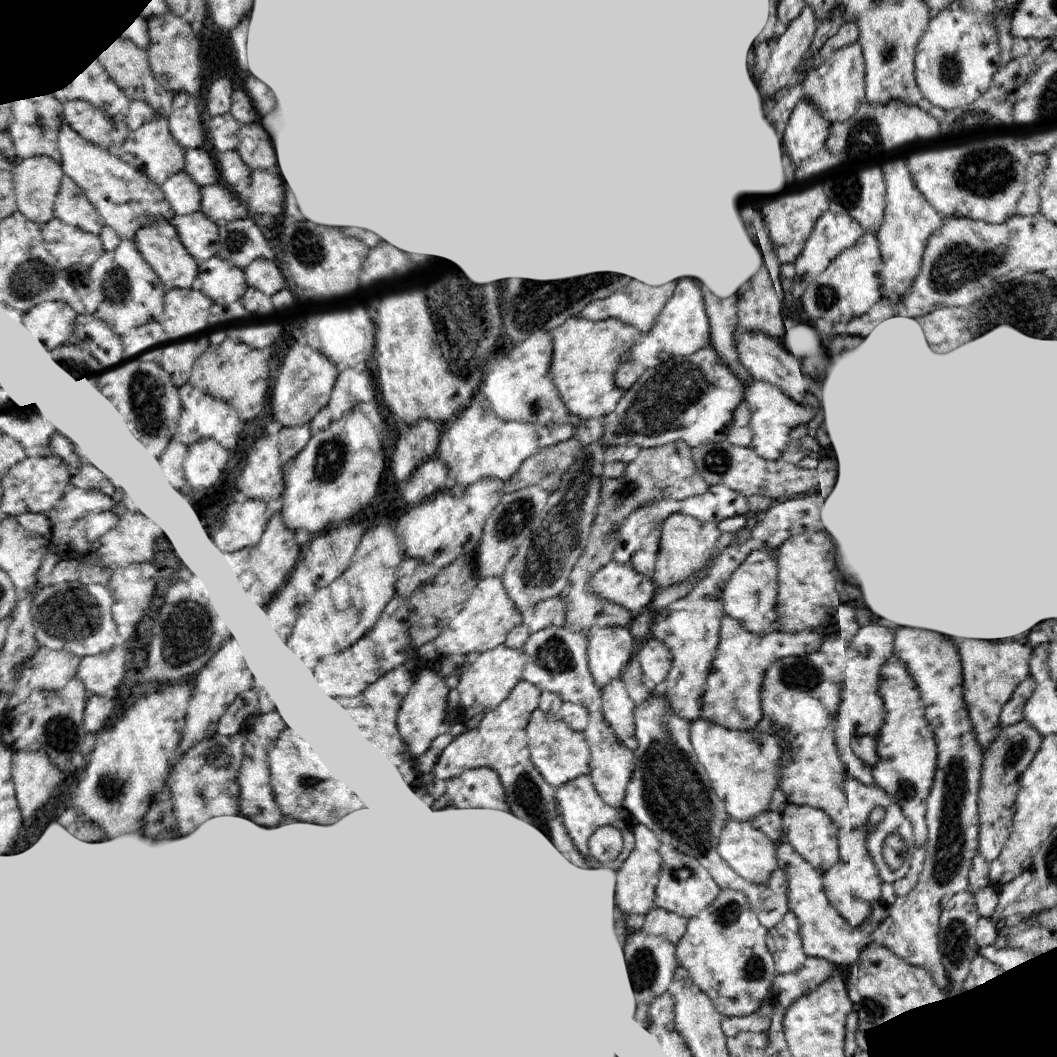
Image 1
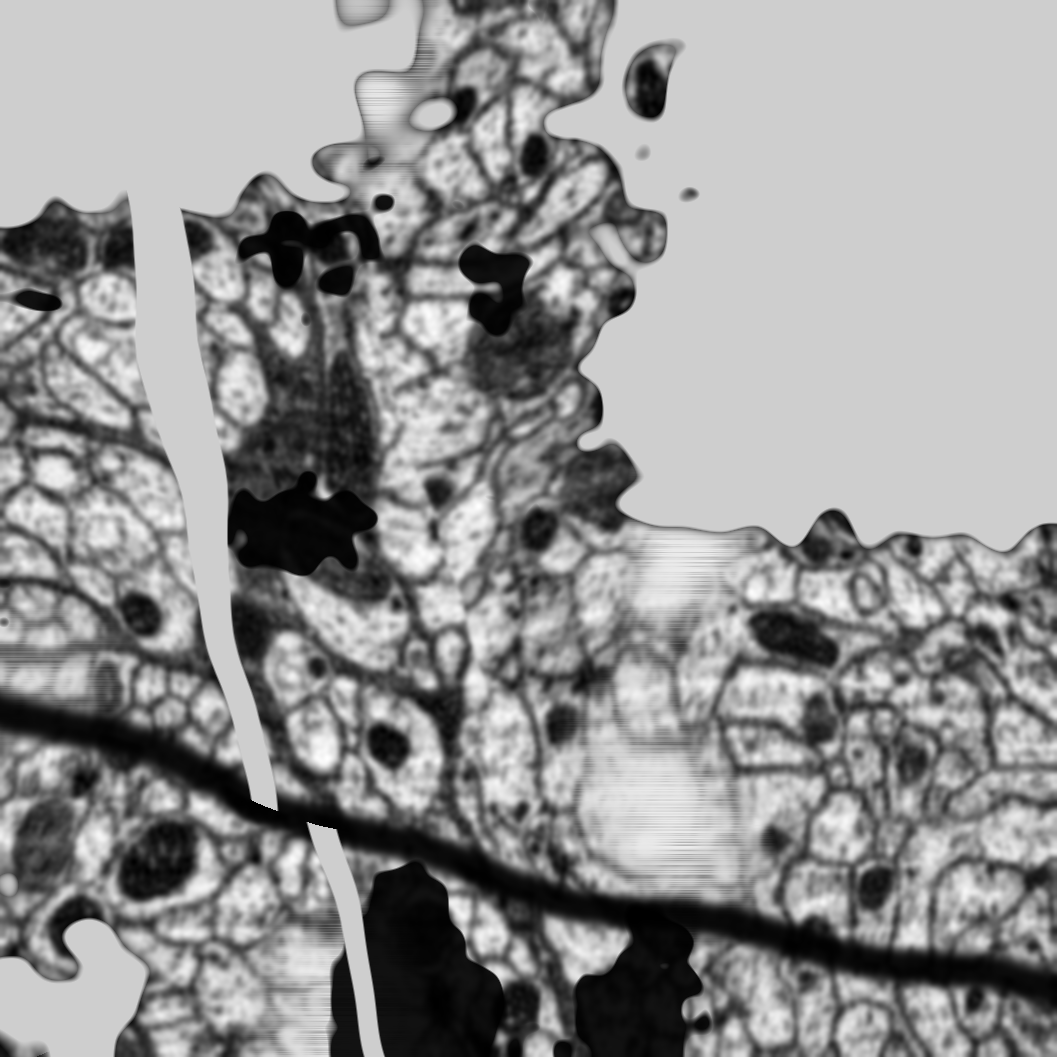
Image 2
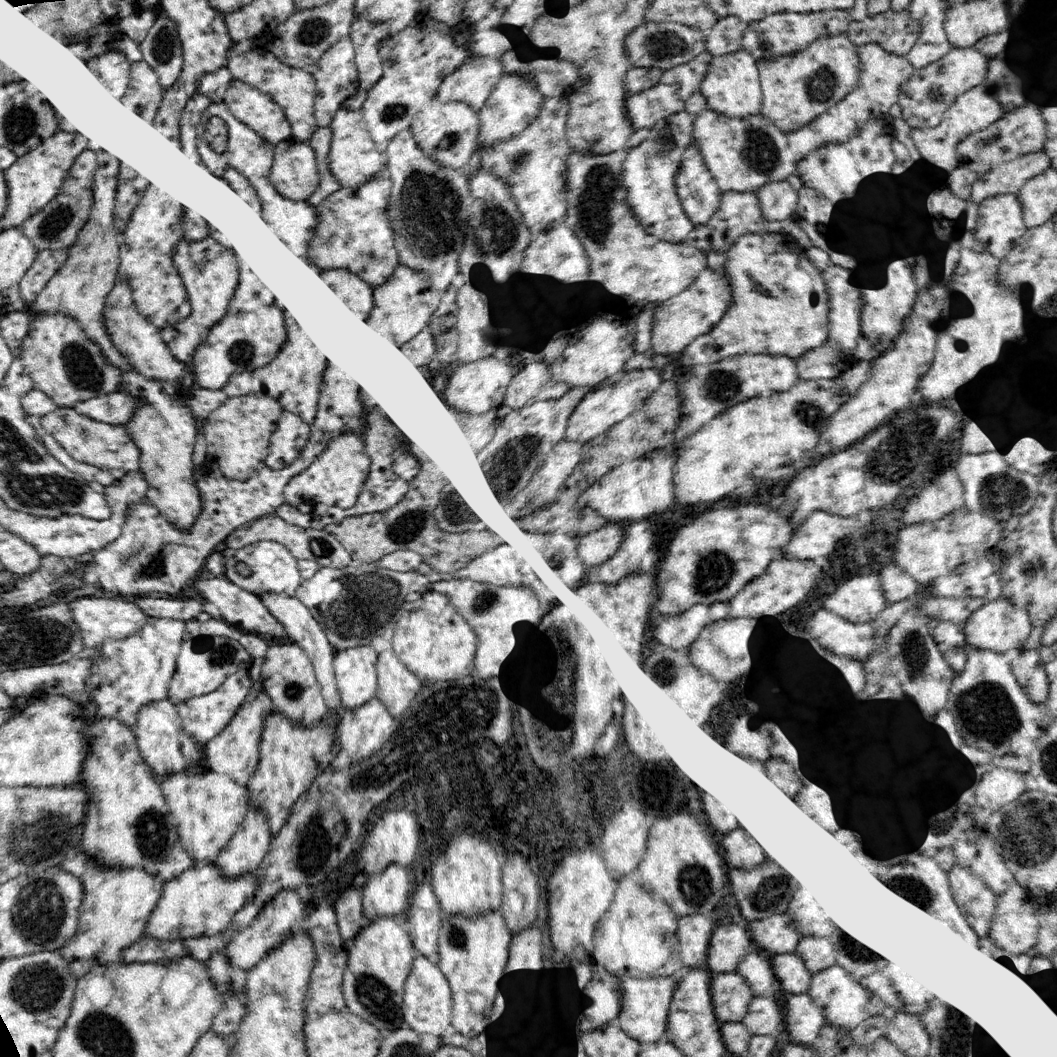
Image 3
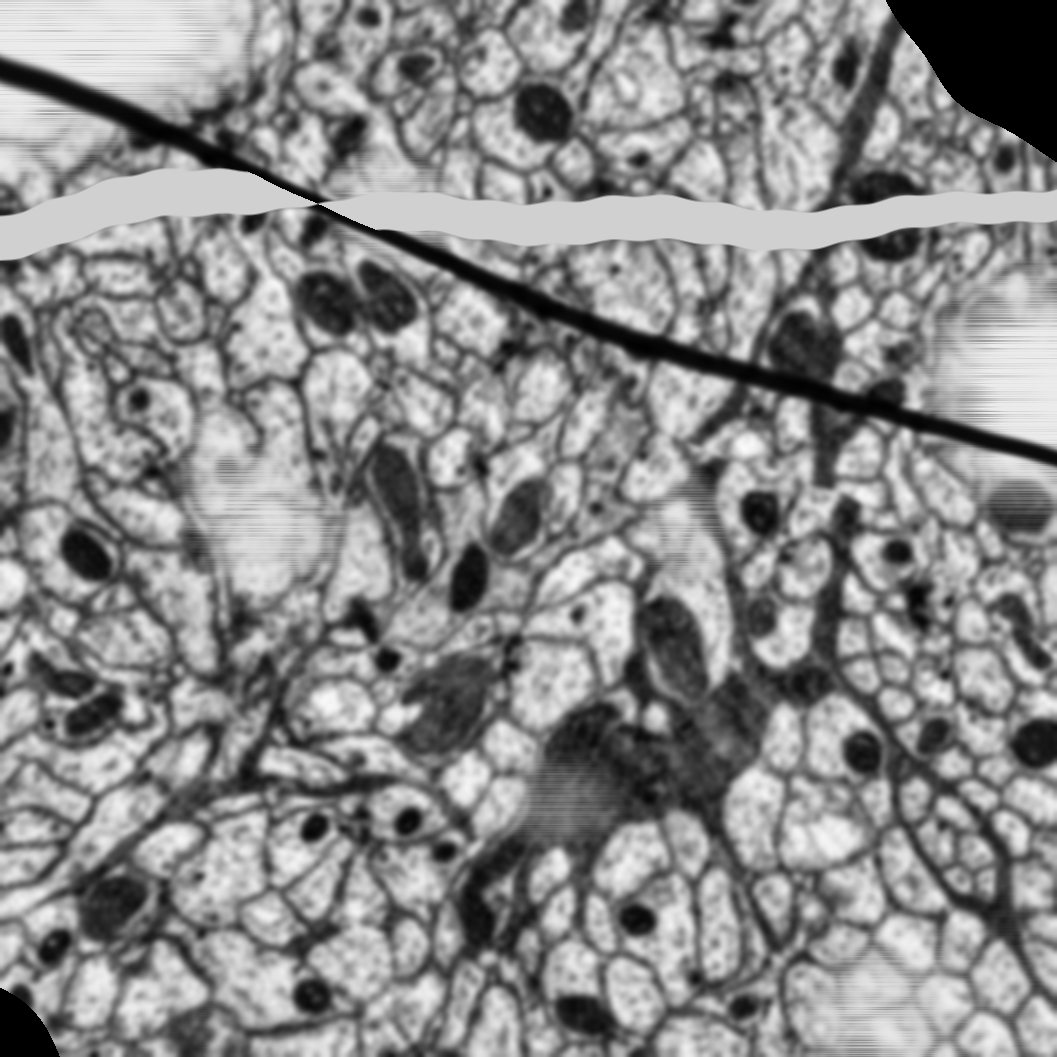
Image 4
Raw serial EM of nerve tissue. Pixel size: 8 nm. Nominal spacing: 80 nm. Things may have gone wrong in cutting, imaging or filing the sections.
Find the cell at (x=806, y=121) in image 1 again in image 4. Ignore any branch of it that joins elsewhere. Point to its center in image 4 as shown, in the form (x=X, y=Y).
(x=410, y=931)

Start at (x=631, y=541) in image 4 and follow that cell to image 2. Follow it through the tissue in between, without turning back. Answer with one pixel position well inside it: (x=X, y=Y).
(x=450, y=650)

